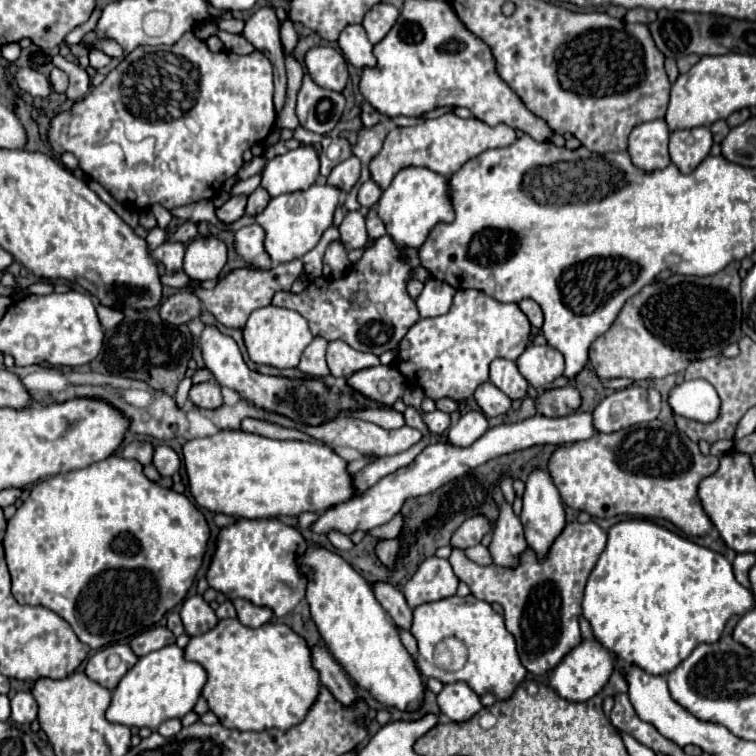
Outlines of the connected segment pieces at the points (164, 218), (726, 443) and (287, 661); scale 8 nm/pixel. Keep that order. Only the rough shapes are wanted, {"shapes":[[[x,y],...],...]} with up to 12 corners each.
{"shapes":[[[154,204],[152,214],[158,220],[158,228],[166,230],[172,214],[166,208]],[[732,440],[711,445],[710,454],[721,458],[733,449]],[[286,624],[190,638],[226,728],[288,730],[320,680]]]}

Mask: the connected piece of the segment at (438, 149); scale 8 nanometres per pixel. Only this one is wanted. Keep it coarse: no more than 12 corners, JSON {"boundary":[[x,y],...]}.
{"boundary":[[456,114],[390,130],[370,162],[382,190],[402,168],[450,178],[516,132]]}

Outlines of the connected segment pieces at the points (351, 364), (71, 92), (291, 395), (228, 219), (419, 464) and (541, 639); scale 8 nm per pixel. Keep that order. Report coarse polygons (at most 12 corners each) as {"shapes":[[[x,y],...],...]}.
{"shapes":[[[342,340],[328,344],[330,374],[350,376],[380,364]],[[60,54],[52,62],[70,76],[68,100],[82,100],[90,90],[90,76],[80,64]],[[216,326],[200,336],[218,384],[264,410],[322,424],[346,408],[318,378],[264,376]],[[232,196],[216,216],[232,224],[244,216],[244,196]],[[592,412],[490,428],[468,448],[434,442],[406,468],[328,508],[312,530],[390,522],[494,456],[596,434]],[[570,522],[544,562],[450,564],[478,600],[500,602],[522,666],[550,674],[582,642],[586,580],[606,546]]]}

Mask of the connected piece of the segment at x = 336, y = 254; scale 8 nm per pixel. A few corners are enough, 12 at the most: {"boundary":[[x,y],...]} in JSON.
{"boundary":[[330,242],[324,254],[324,276],[344,276],[350,268],[342,242]]}

